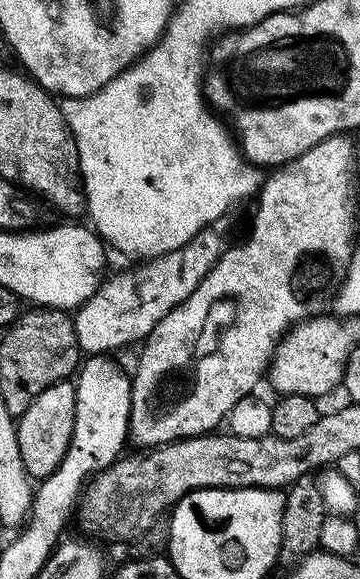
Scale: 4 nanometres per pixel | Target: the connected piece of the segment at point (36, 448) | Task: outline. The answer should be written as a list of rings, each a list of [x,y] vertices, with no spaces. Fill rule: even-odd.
[[[61,381],[42,389],[30,401],[30,409],[18,416],[16,436],[18,449],[22,453],[24,468],[33,480],[41,481],[58,469],[68,452],[70,437],[74,433],[74,401],[76,384],[72,381]]]

